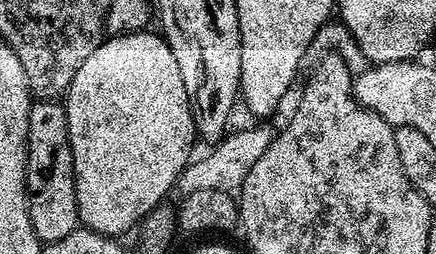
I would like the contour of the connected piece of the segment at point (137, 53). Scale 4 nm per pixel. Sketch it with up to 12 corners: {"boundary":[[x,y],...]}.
{"boundary":[[162,34],[104,38],[65,96],[79,222],[120,237],[197,143]]}

